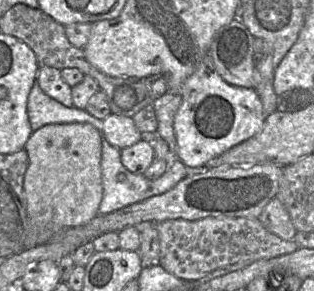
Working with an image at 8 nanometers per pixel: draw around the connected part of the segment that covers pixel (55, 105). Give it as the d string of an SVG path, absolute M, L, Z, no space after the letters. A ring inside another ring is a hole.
M38 83L32 86L27 101L27 114L33 131L46 124L90 123L105 138L99 126L99 119L90 115L85 109L66 107L45 94Z

